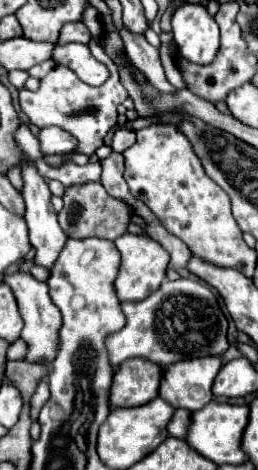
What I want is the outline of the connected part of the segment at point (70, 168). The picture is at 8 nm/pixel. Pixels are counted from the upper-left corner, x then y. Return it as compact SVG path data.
M43 158L35 160L35 168L39 174L47 180L59 180L63 186L83 186L87 182L97 182L99 180L99 162L77 166L77 164L63 164L59 168L47 166Z

